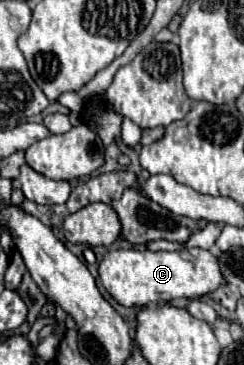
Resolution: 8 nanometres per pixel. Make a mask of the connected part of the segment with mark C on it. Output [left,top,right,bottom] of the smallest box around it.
[99,249,225,307]

